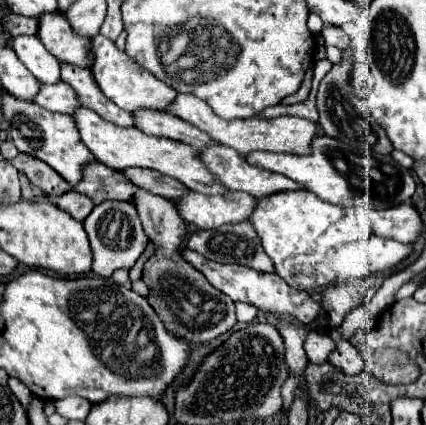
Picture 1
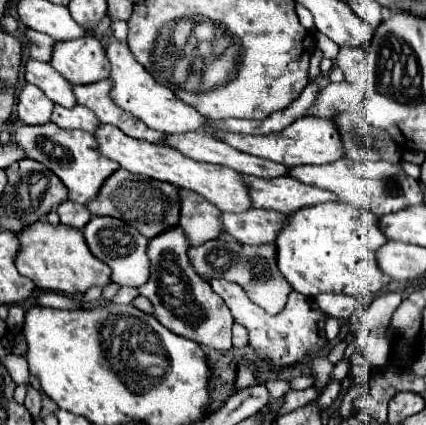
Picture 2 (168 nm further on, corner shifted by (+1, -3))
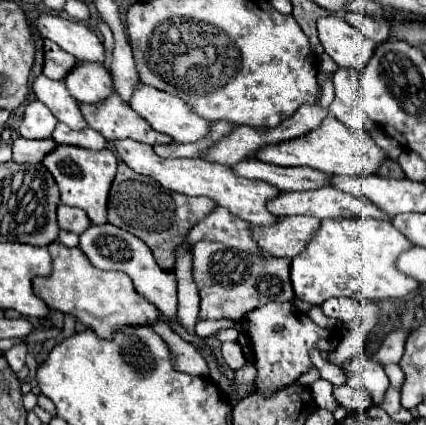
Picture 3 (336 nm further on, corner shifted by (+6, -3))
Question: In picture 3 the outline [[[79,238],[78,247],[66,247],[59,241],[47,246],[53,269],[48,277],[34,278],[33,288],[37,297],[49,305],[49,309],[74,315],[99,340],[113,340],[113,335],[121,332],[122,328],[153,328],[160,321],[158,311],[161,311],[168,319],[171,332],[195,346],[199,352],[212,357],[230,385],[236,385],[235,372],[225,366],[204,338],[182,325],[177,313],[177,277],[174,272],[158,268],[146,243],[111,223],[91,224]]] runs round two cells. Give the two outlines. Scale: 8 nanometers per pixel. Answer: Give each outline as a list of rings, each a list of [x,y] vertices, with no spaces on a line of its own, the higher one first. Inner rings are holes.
[[[106,223],[104,225],[91,224],[90,227],[86,229],[85,233],[79,235],[79,238],[79,249],[81,249],[83,256],[87,257],[87,260],[90,260],[90,264],[100,270],[116,270],[126,273],[131,281],[133,281],[137,292],[142,294],[142,297],[145,299],[149,299],[150,303],[168,319],[167,324],[171,332],[176,333],[183,341],[187,341],[192,344],[192,346],[195,346],[199,352],[212,357],[214,363],[216,363],[216,367],[218,367],[220,373],[228,379],[230,385],[236,385],[235,372],[225,366],[222,358],[218,357],[218,355],[212,351],[212,347],[206,343],[204,338],[202,339],[194,332],[186,330],[185,326],[182,325],[177,313],[177,277],[174,276],[174,272],[166,272],[158,268],[146,243],[143,243],[140,238],[132,235],[132,233],[128,233],[115,225],[111,225],[111,223]]]
[[[56,241],[47,248],[53,262],[52,272],[48,277],[34,278],[33,288],[37,297],[49,305],[49,309],[74,315],[99,340],[113,340],[113,335],[121,332],[122,328],[153,328],[160,321],[159,310],[137,292],[126,273],[95,268],[83,256],[79,246],[66,247]]]

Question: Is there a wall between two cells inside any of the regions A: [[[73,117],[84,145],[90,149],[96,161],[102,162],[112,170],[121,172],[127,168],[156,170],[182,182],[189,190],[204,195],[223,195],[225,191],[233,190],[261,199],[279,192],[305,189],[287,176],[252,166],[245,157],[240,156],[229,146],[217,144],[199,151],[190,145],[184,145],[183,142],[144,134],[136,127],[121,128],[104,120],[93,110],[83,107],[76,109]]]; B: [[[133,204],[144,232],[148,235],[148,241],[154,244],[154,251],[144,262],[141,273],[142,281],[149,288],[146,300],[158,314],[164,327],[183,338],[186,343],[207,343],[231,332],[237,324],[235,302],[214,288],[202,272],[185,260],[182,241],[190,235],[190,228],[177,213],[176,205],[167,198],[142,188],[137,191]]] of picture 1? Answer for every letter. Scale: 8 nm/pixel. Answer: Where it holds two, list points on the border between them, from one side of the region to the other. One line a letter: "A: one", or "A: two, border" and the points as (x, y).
A: two, border (201, 151), (200, 158), (204, 165), (229, 189)
B: one

